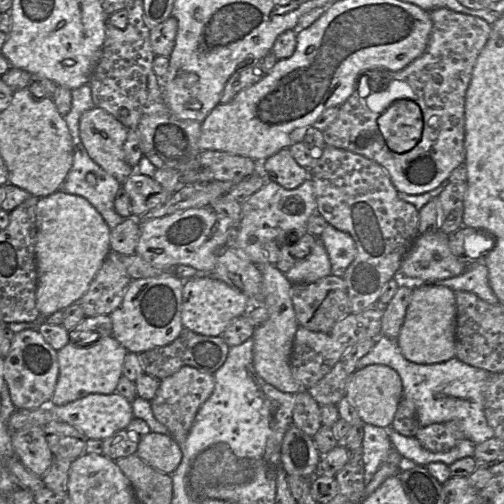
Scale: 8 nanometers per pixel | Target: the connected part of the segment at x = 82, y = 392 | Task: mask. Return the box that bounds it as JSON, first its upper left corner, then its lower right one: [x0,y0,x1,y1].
[51,336,128,406]

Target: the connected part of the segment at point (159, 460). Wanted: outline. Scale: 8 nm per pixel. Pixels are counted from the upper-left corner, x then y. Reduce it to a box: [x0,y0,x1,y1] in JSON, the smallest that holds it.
[136,431,182,475]

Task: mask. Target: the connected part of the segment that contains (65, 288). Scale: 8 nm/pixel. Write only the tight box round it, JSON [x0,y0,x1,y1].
[36,190,111,317]

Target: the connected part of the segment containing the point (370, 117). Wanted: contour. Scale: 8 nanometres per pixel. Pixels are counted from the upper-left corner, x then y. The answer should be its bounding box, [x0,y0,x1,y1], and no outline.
[322,8,491,194]

